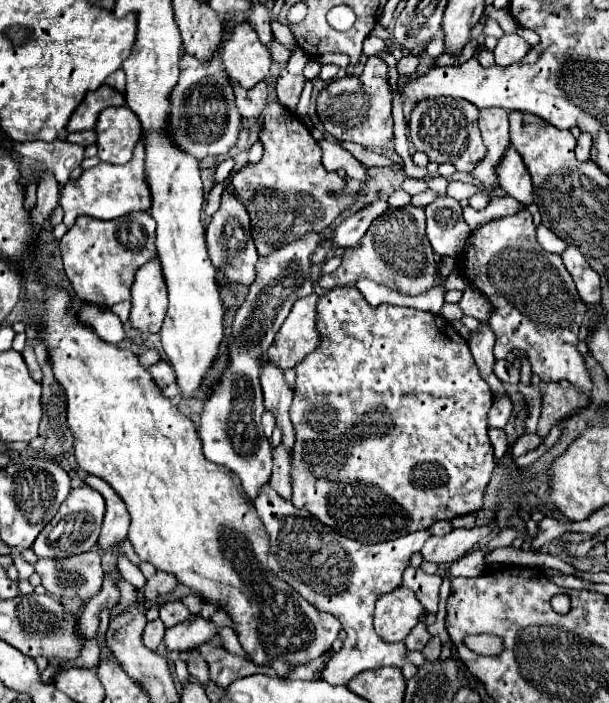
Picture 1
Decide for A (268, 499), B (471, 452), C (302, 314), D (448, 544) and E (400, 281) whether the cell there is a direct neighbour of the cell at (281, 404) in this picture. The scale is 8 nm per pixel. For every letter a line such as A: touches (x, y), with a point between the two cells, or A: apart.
A: apart
B: touches (292, 421)
C: touches (274, 366)
D: apart
E: apart

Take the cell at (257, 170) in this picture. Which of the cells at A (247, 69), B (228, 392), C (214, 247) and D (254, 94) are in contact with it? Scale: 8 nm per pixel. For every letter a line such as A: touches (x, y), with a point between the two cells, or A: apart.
A: apart
B: touches (292, 241)
C: touches (248, 218)
D: touches (264, 107)

